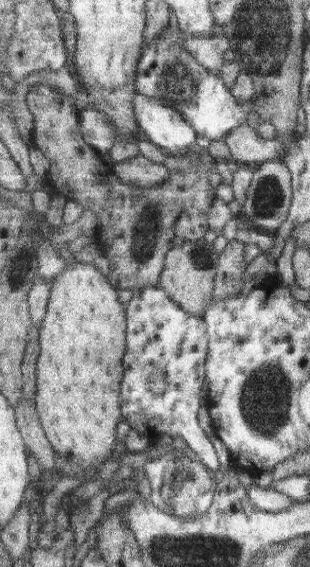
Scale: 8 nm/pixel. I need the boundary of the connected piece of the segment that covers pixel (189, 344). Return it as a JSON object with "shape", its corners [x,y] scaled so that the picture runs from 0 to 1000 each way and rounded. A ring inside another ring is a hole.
{"shape":[[[526,504],[468,506],[435,515],[416,534],[416,619],[406,623],[406,667],[400,668],[397,727],[413,748],[439,757],[452,751],[497,751],[561,772],[597,774],[613,790],[648,804],[642,811],[690,829],[716,825],[710,801],[665,765],[645,744],[652,688],[665,677],[665,638],[677,624],[681,593],[661,556],[639,556],[587,543],[548,524]],[[523,651],[548,661],[548,681],[535,691],[503,695],[490,684],[490,661]]]}

